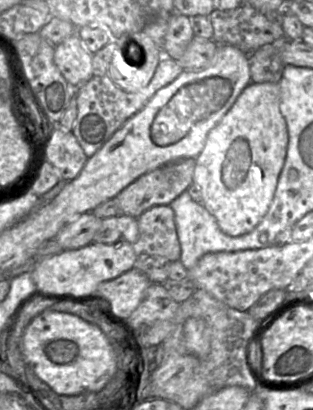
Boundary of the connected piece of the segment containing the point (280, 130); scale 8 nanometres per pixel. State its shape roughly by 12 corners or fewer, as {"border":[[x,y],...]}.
{"border":[[250,83],[209,132],[193,184],[251,232],[288,144],[278,83]]}

